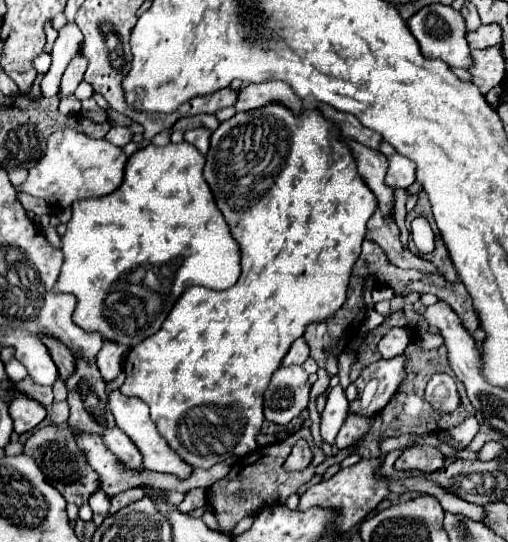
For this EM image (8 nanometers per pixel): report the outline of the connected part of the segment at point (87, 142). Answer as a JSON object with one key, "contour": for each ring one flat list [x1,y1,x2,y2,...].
{"contour":[[63,128,49,136,43,158,29,170,27,180,17,186,17,192,41,198,51,208,69,208,75,200,101,198,115,192,123,182,125,164,127,156,119,146,113,146,107,140,89,138,73,128]]}

